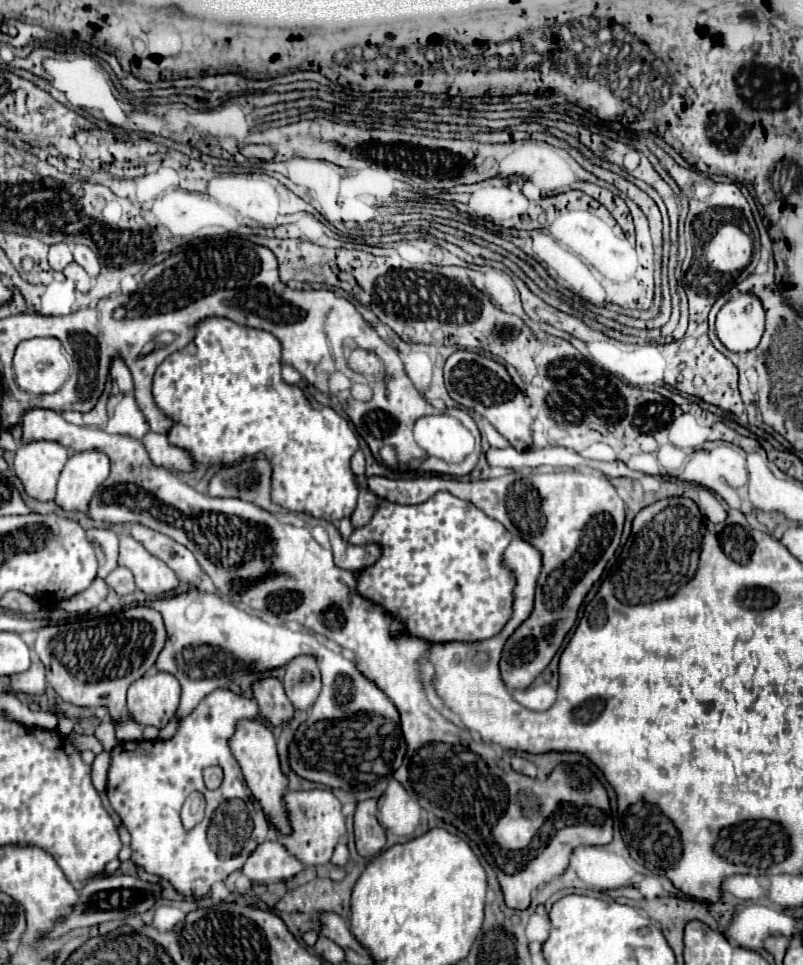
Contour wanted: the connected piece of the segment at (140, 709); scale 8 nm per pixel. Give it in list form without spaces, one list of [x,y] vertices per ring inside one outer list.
[[[153,673],[129,685],[127,711],[139,725],[155,725],[163,729],[179,707],[181,687],[169,673]]]

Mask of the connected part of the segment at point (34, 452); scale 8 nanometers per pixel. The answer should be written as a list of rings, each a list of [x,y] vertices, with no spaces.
[[[33,441],[21,445],[15,453],[13,469],[25,487],[25,493],[41,503],[55,499],[55,487],[69,451],[51,441]]]

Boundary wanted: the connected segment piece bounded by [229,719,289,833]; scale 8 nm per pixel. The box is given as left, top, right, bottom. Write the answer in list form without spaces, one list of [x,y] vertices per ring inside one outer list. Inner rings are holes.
[[[257,719],[239,721],[235,725],[233,737],[229,739],[229,749],[231,749],[231,755],[237,759],[237,763],[241,765],[247,787],[251,789],[251,793],[261,803],[267,817],[273,821],[273,825],[277,827],[279,833],[287,833],[289,831],[289,821],[287,821],[287,813],[285,813],[285,807],[283,807],[283,793],[287,789],[287,777],[281,773],[277,747],[275,747],[275,737],[273,737],[269,725],[263,723],[263,721],[257,721]]]

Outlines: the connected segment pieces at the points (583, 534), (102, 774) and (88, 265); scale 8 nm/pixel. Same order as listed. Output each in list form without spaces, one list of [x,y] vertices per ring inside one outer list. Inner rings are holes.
[[[575,471],[545,475],[511,473],[487,481],[457,481],[441,475],[415,479],[387,479],[373,475],[367,477],[367,489],[381,499],[401,505],[425,503],[437,491],[449,491],[459,499],[471,501],[487,517],[501,521],[507,531],[535,543],[535,547],[543,551],[543,571],[539,575],[535,609],[509,637],[499,663],[501,679],[509,689],[527,689],[549,665],[573,627],[585,595],[599,581],[607,561],[613,557],[625,521],[625,503],[609,479]]]
[[[103,751],[93,761],[93,785],[95,785],[95,789],[99,793],[105,791],[105,785],[107,785],[107,769],[109,769],[109,753]]]
[[[73,245],[73,257],[75,257],[75,261],[77,261],[91,277],[97,277],[97,275],[99,275],[97,255],[95,255],[87,245]]]

